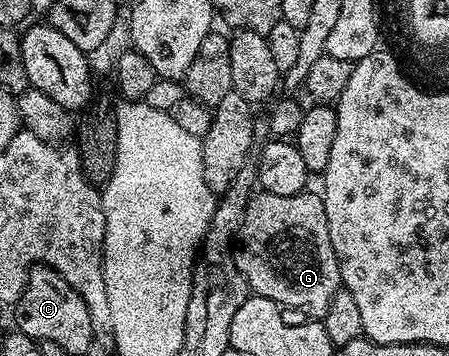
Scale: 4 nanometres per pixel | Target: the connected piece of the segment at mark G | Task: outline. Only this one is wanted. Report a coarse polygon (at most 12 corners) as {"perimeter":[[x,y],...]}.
{"perimeter":[[258,190],[235,254],[252,294],[324,313],[325,200]]}

